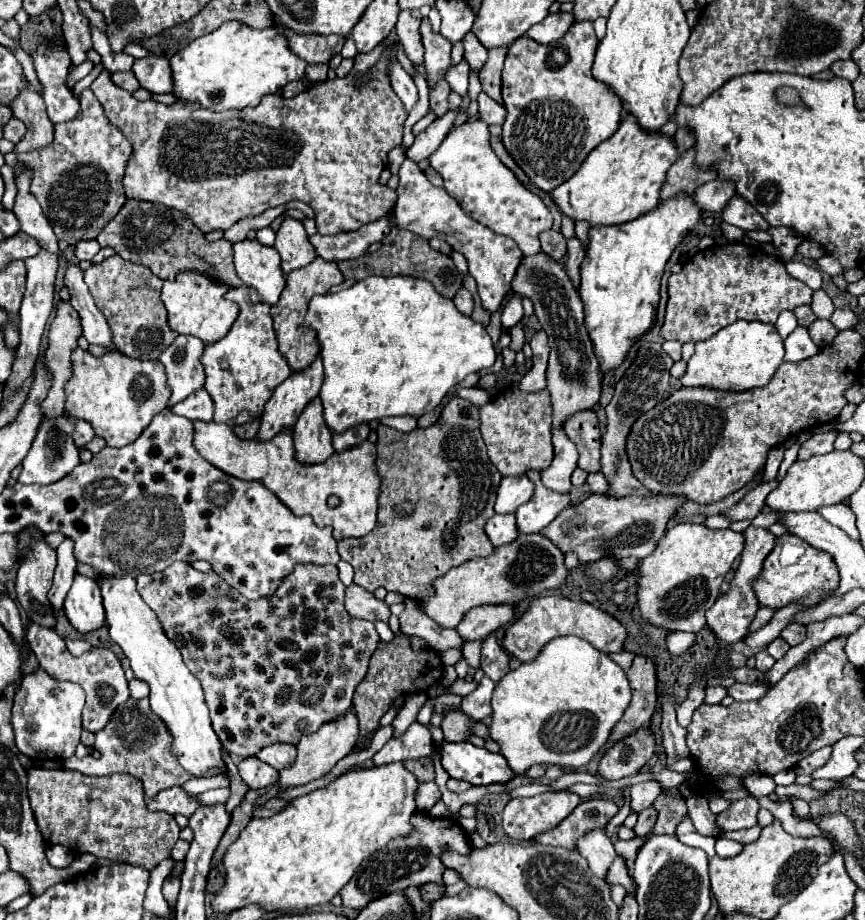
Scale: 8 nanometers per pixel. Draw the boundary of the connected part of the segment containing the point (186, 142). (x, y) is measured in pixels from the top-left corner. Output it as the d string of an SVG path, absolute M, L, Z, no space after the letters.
M376 46L368 54L358 54L354 68L344 78L318 82L290 100L280 94L268 94L256 108L232 112L212 112L190 102L174 102L170 106L152 100L140 102L118 88L106 70L94 80L92 90L102 102L108 120L134 148L122 180L128 198L180 210L204 234L228 230L242 218L300 200L312 206L320 234L338 234L380 220L396 204L396 190L378 184L378 176L388 164L388 152L402 144L408 112L404 112L402 100L392 90L386 70L384 48Z

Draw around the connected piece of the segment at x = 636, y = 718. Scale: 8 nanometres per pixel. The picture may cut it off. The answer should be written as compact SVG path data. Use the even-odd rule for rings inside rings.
M636 656L634 664L626 672L626 676L628 676L628 682L632 688L632 700L630 700L628 708L624 710L624 716L620 718L616 728L612 728L612 736L608 738L606 748L610 748L612 744L620 742L626 736L630 736L630 732L636 732L638 728L646 726L656 708L656 700L658 700L656 668L654 668L652 660L648 660L644 656Z

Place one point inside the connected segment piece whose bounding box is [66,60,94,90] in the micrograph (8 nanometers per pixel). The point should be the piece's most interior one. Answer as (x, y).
(79, 72)

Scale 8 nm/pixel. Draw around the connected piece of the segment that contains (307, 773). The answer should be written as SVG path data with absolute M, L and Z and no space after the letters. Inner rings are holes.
M350 708L346 718L336 720L336 722L328 722L328 724L324 724L320 728L320 732L304 736L296 744L296 760L294 760L294 764L290 764L288 768L280 770L280 776L278 776L280 792L284 792L290 786L302 786L302 784L308 784L308 782L324 776L340 758L344 758L346 754L352 752L356 740L358 740L358 720L356 720L356 714L354 714L354 708Z

